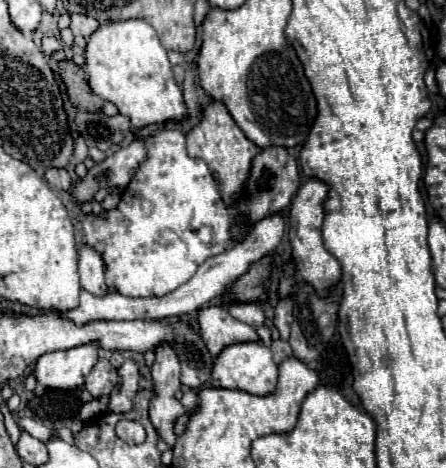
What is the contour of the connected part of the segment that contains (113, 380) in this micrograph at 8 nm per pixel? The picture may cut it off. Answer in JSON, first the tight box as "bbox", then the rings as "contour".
{"bbox":[84,358,120,398],"contour":[[[102,358],[96,362],[92,372],[88,374],[84,386],[94,398],[108,398],[110,392],[118,386],[118,382],[120,382],[118,370],[106,358]]]}

